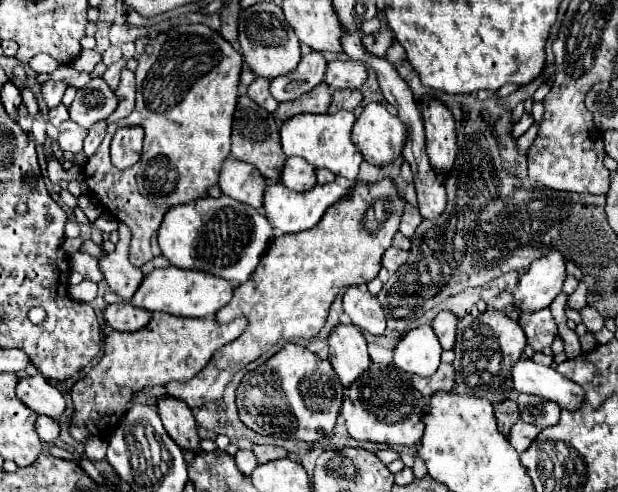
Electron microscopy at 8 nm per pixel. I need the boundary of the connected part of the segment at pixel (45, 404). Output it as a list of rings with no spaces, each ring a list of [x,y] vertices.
[[[39,374],[19,378],[17,396],[33,412],[43,414],[43,416],[49,416],[49,418],[57,418],[65,410],[65,406],[67,406],[65,404],[65,398],[61,396],[61,392],[55,386],[51,386]]]

